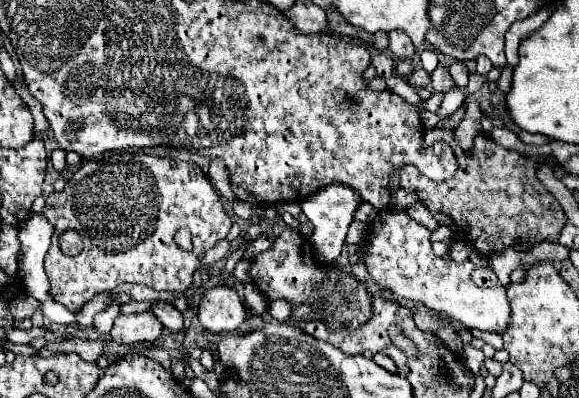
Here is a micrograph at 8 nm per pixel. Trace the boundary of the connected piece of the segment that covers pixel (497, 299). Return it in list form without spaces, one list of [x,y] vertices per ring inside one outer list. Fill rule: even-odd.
[[[381,210],[369,224],[369,236],[363,248],[365,268],[381,290],[393,292],[395,296],[405,300],[423,302],[431,310],[443,312],[467,328],[489,332],[501,332],[507,328],[511,310],[505,288],[475,286],[471,274],[476,267],[471,264],[471,260],[455,262],[449,254],[441,258],[435,256],[429,240],[429,230],[413,220],[405,210]]]

